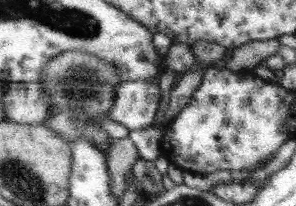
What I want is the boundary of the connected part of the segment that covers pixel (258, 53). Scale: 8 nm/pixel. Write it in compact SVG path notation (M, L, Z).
M278 39L257 40L233 48L232 57L226 63L226 68L232 72L253 71L266 58L277 55L280 50Z

